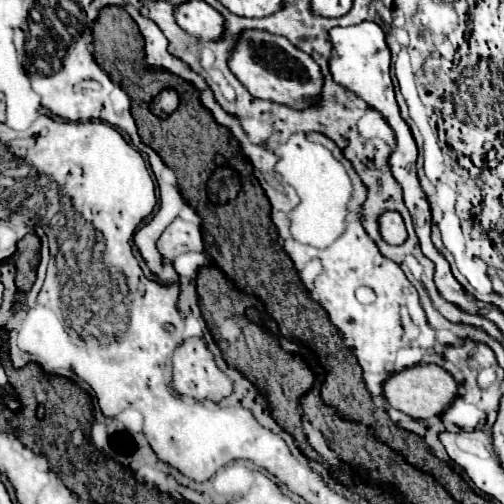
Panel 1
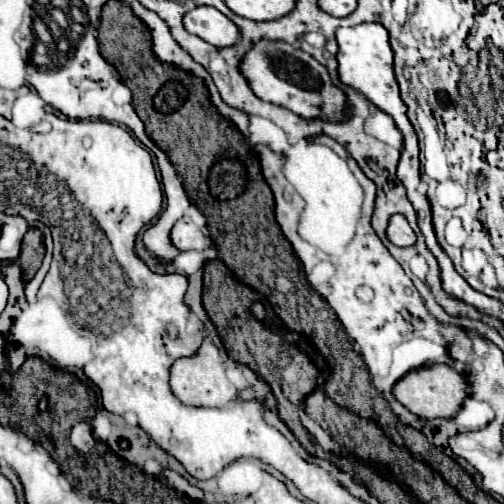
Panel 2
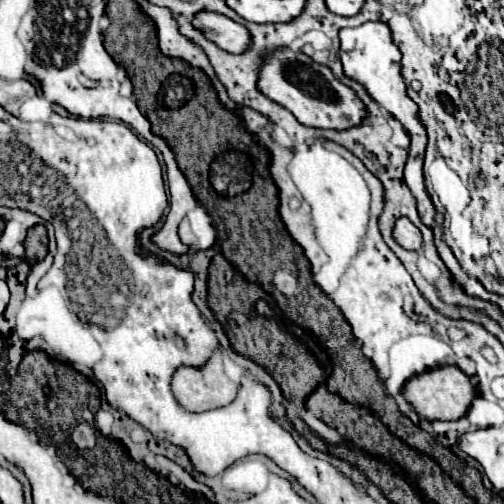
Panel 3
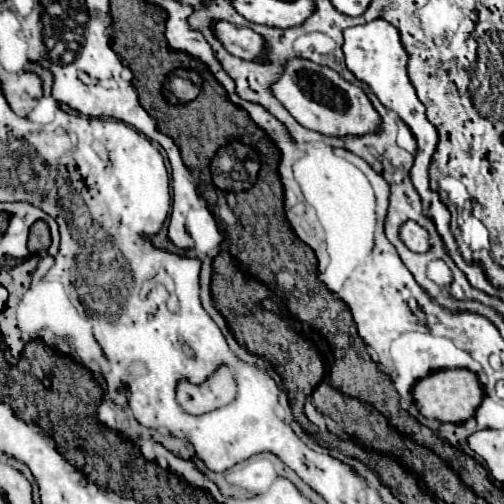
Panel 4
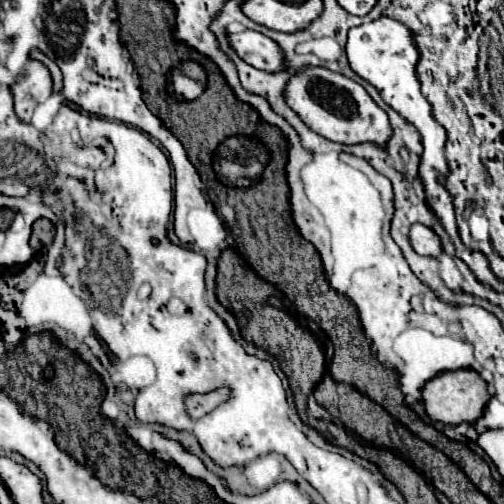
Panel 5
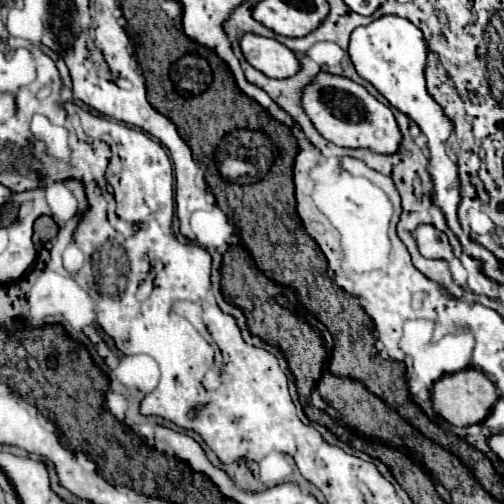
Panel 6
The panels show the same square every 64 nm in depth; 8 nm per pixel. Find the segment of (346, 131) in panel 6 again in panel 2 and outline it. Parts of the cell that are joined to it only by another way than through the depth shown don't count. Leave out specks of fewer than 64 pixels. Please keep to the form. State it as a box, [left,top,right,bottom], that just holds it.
[240,38,346,120]

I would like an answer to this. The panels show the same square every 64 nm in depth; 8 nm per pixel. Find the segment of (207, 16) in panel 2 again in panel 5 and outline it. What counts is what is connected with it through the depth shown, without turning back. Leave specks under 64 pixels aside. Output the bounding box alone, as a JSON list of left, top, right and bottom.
[226,30,284,72]

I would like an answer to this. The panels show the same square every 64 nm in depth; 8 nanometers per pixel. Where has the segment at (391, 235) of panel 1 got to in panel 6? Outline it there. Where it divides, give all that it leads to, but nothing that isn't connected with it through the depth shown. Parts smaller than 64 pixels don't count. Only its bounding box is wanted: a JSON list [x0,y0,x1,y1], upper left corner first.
[414,224,454,260]

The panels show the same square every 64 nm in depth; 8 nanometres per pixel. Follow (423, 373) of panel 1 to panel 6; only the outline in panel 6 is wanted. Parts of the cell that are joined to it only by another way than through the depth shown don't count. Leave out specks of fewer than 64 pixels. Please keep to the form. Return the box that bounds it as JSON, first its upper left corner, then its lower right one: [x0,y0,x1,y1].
[430,368,498,428]

